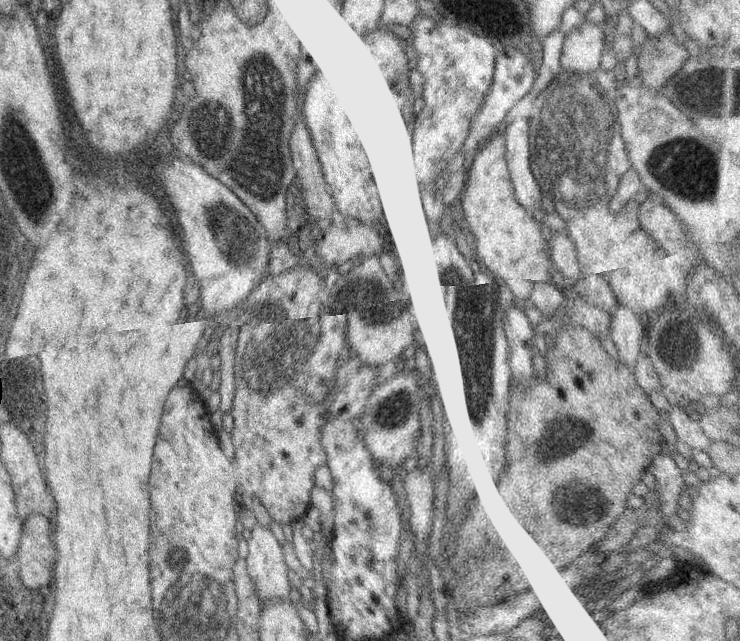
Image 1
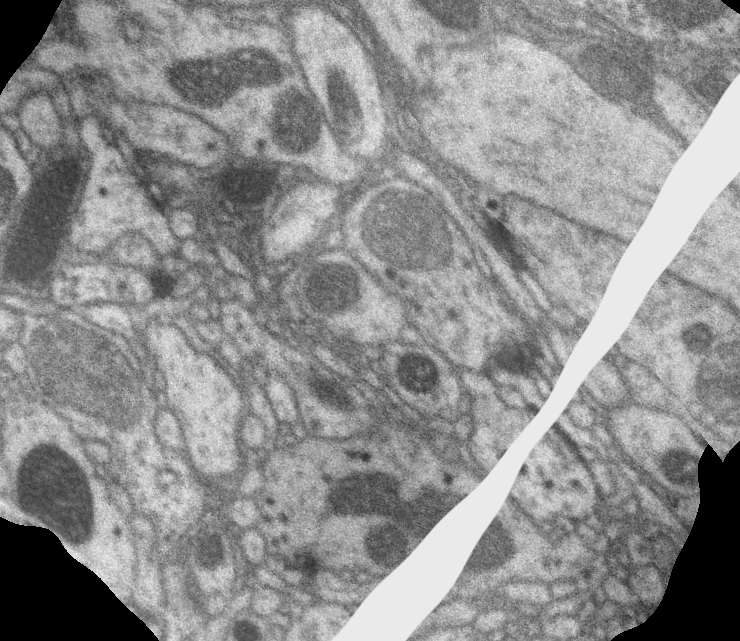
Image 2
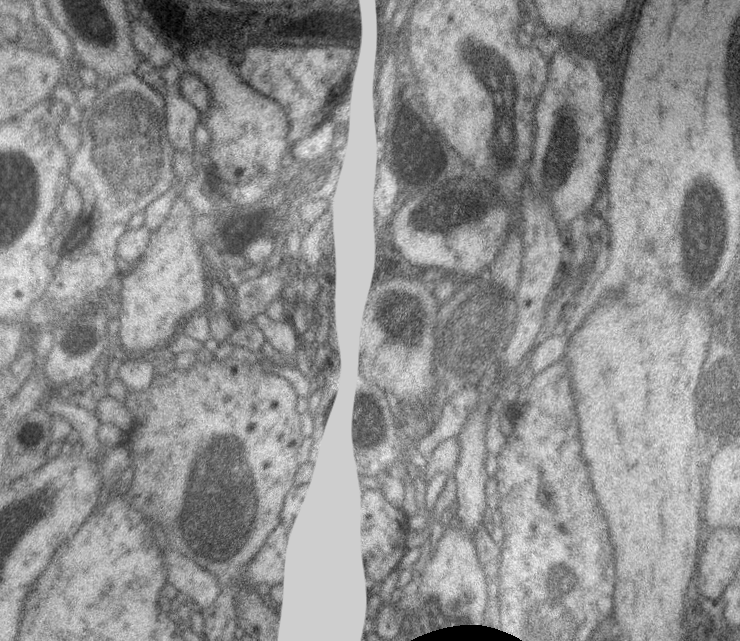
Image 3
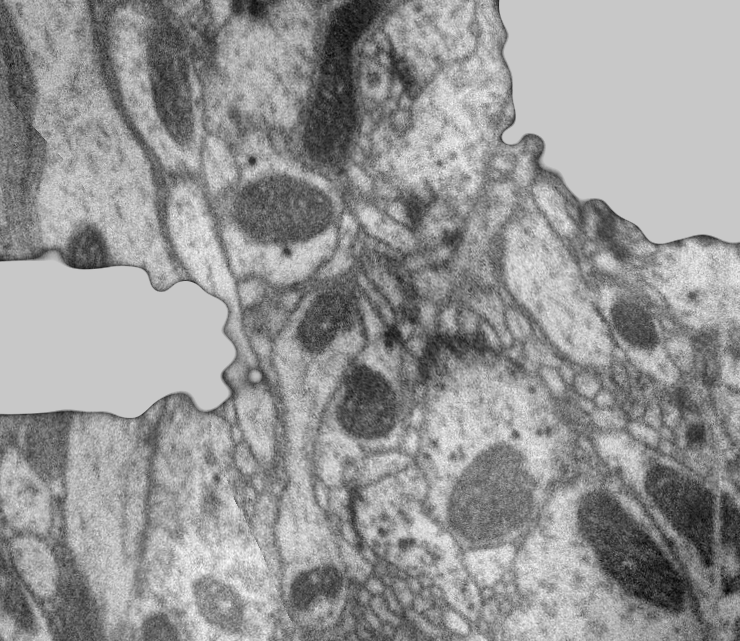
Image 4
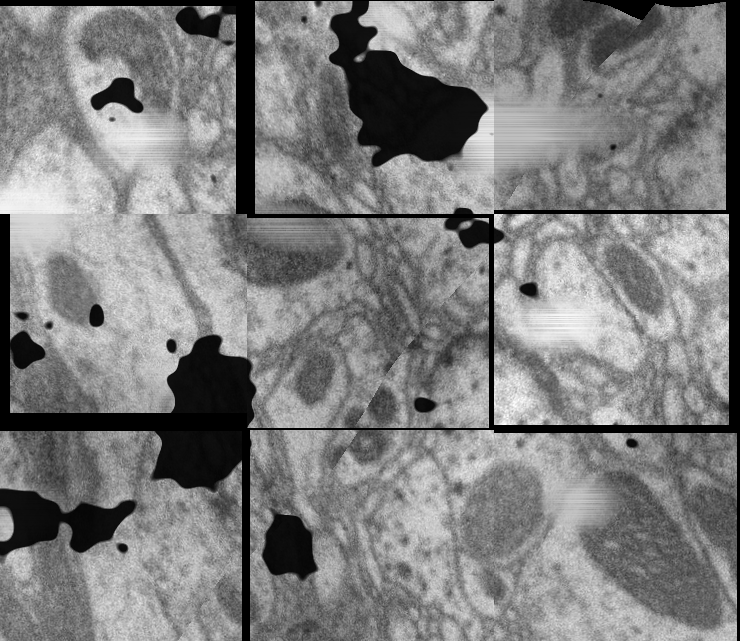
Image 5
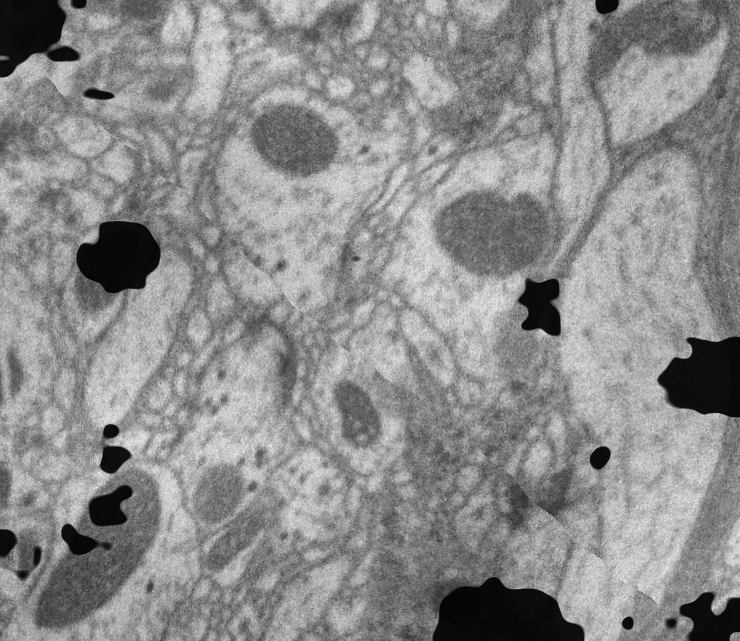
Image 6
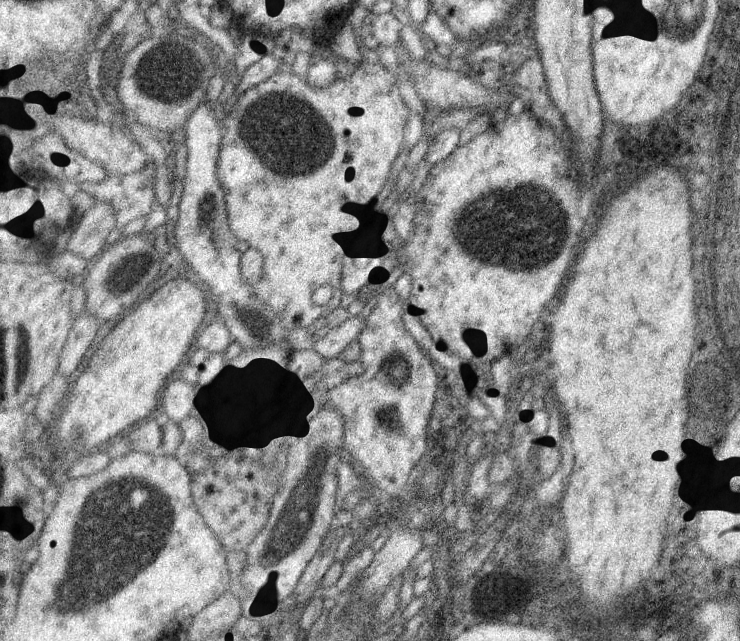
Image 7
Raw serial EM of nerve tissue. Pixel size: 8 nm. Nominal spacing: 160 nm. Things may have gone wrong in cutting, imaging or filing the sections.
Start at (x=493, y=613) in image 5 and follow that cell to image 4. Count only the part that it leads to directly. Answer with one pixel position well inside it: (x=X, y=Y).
(x=486, y=563)

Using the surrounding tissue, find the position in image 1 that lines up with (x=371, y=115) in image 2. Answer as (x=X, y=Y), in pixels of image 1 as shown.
(x=204, y=238)

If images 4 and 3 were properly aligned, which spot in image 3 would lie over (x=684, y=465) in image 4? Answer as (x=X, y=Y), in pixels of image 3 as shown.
(x=33, y=475)

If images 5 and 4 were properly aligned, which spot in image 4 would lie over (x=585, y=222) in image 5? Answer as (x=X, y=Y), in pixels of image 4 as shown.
(x=568, y=229)

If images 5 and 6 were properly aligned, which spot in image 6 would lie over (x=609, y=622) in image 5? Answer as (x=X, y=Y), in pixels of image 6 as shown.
(x=133, y=611)

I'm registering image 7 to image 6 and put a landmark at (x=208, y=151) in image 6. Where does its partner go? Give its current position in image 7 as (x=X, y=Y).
(x=200, y=147)

